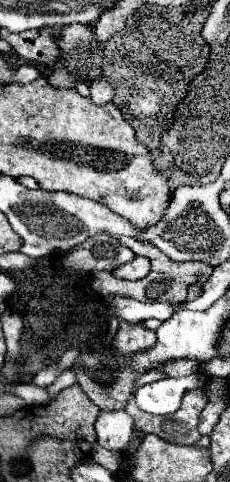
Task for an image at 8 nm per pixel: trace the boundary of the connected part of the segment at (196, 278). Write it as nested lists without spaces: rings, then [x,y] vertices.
[[[125,243],[125,247],[131,247],[137,255],[151,259],[151,273],[139,281],[129,283],[127,295],[131,297],[161,297],[161,301],[165,301],[163,297],[173,297],[173,305],[181,305],[187,299],[187,287],[191,283],[201,285],[211,275],[211,271],[197,271],[205,267],[203,263],[177,263],[161,251],[157,251],[157,247],[147,243]]]

